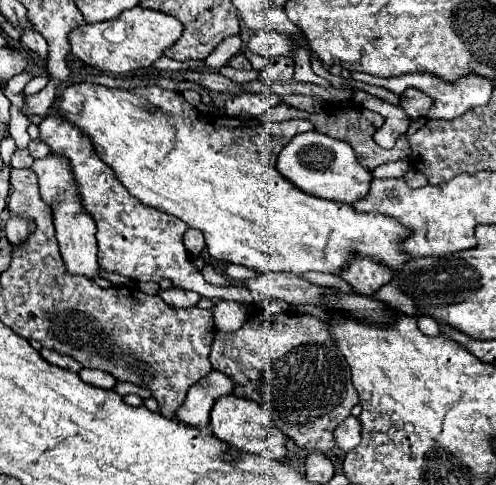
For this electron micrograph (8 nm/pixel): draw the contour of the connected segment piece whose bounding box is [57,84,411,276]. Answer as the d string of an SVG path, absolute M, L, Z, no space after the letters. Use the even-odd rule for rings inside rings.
M73 84L69 88L65 88L61 100L59 100L59 114L71 114L75 116L75 124L87 134L91 136L93 144L95 144L95 150L99 154L99 158L109 164L115 172L115 176L121 180L121 184L131 192L131 196L135 196L137 200L141 200L143 204L147 206L153 206L153 208L159 208L163 212L169 212L173 216L177 216L179 220L183 220L187 226L191 228L197 228L203 232L205 236L205 244L207 244L207 250L209 254L215 258L215 260L223 260L223 262L233 262L233 264L241 264L241 266L247 266L255 272L289 272L289 274L299 274L303 276L305 272L329 272L329 274L339 274L351 256L367 256L367 258L373 258L375 262L387 266L393 274L399 274L403 264L409 260L409 256L399 248L399 244L403 240L407 240L407 236L411 234L409 228L405 228L403 224L399 224L395 218L389 218L385 214L379 214L379 212L357 212L351 204L339 204L339 202L333 202L333 200L319 200L317 196L311 196L307 192L303 192L301 188L295 188L295 184L287 182L287 178L283 178L277 170L277 156L281 152L281 148L285 148L287 142L291 142L291 138L295 134L301 134L301 132L309 132L313 130L313 124L309 120L285 120L285 122L275 122L275 120L265 120L265 126L261 120L257 118L251 118L249 120L249 126L245 120L239 120L239 118L223 118L219 116L219 132L217 132L217 118L213 116L203 116L199 114L191 104L187 108L187 102L183 100L181 94L177 92L171 92L171 90L163 90L163 88L157 88L157 86L151 86L151 88L133 88L133 90L117 90L117 88L107 88L107 86L97 86L97 84Z

